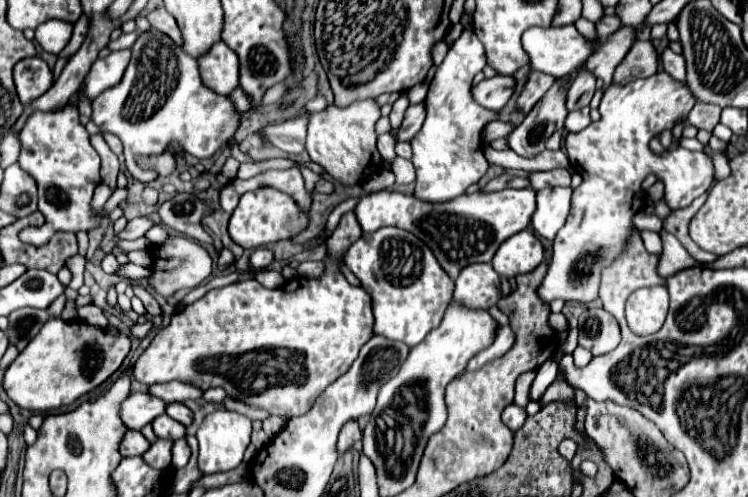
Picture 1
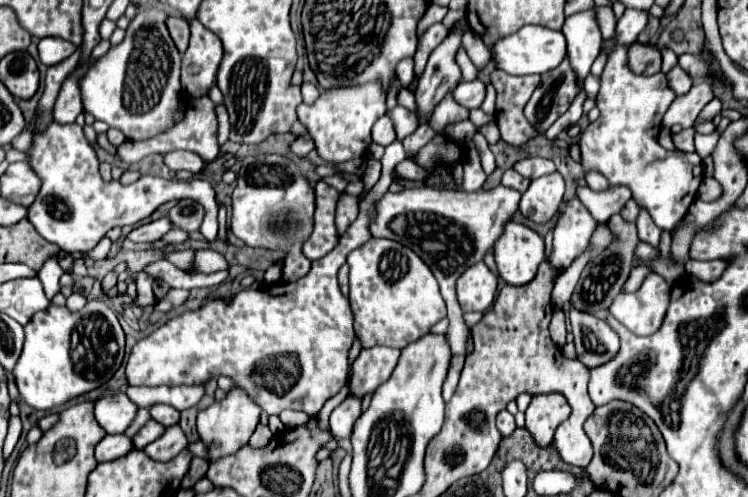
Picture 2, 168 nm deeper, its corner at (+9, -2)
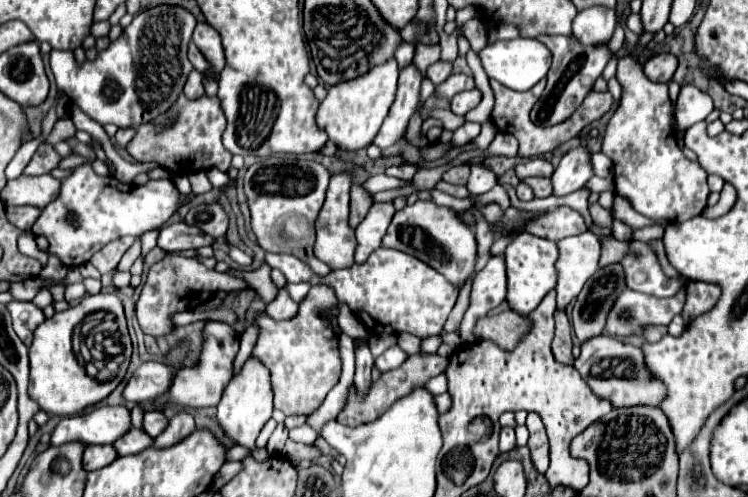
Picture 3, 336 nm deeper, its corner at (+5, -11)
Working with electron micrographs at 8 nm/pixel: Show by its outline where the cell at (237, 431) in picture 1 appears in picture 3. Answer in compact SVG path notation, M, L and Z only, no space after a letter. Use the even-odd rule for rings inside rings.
M251 355L243 363L241 371L225 387L223 397L217 405L217 419L229 439L251 449L251 447L255 447L255 439L257 439L259 431L271 417L271 411L273 411L273 387L271 387L269 369L257 357Z

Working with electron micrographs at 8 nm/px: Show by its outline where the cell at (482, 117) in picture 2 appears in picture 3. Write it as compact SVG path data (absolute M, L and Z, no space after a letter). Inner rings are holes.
M465 123L453 133L452 141L455 146L465 146L473 141L479 135L481 125L479 123Z

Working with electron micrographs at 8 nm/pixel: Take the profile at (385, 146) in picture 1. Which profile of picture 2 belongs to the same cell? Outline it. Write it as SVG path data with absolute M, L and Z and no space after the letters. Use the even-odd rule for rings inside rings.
M383 116L383 118L379 118L375 122L371 134L373 134L371 136L373 142L379 144L379 146L387 146L387 144L391 144L395 140L395 130L393 130L393 124L391 124L391 120L387 116Z

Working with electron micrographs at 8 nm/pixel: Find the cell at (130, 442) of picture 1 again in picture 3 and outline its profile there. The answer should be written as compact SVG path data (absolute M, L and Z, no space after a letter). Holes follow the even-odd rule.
M87 445L85 451L83 451L83 467L85 467L85 471L101 469L101 467L109 465L113 459L117 459L117 451L111 445L109 447Z

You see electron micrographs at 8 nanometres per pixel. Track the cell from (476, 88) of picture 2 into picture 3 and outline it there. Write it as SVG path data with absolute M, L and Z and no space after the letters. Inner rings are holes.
M471 89L471 91L463 91L463 93L457 93L453 99L451 99L451 111L455 115L465 115L467 111L471 111L473 107L477 107L481 101L481 91L479 89Z

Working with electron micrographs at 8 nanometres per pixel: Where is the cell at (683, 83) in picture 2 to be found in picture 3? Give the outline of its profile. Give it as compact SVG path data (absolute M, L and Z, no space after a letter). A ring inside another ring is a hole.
M683 85L679 99L677 99L677 123L679 129L685 131L691 125L707 119L707 115L713 111L713 101L707 93L699 91L693 85Z

